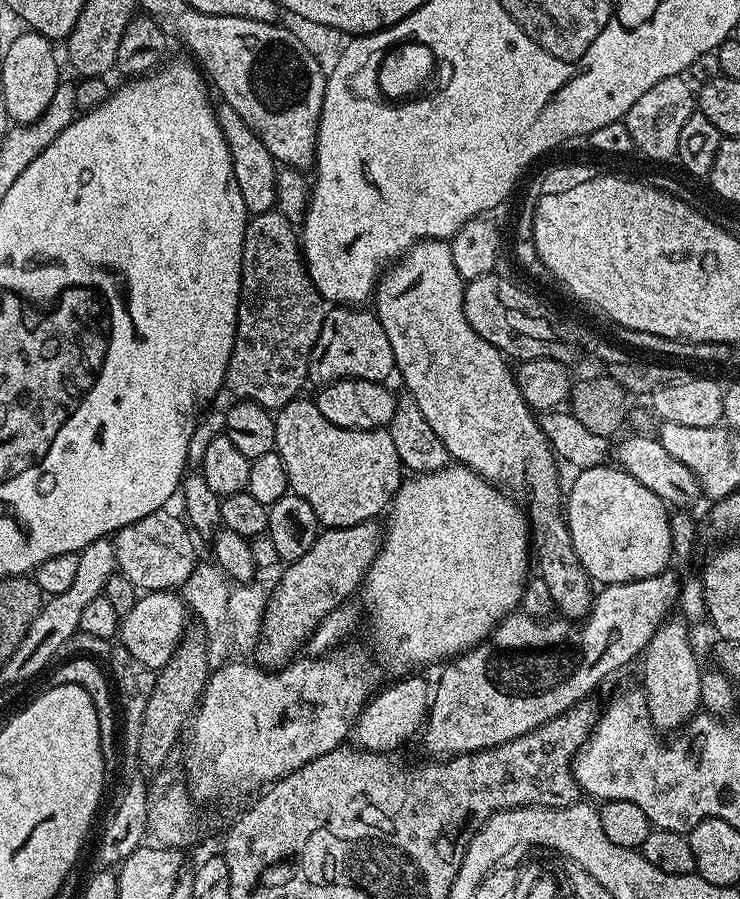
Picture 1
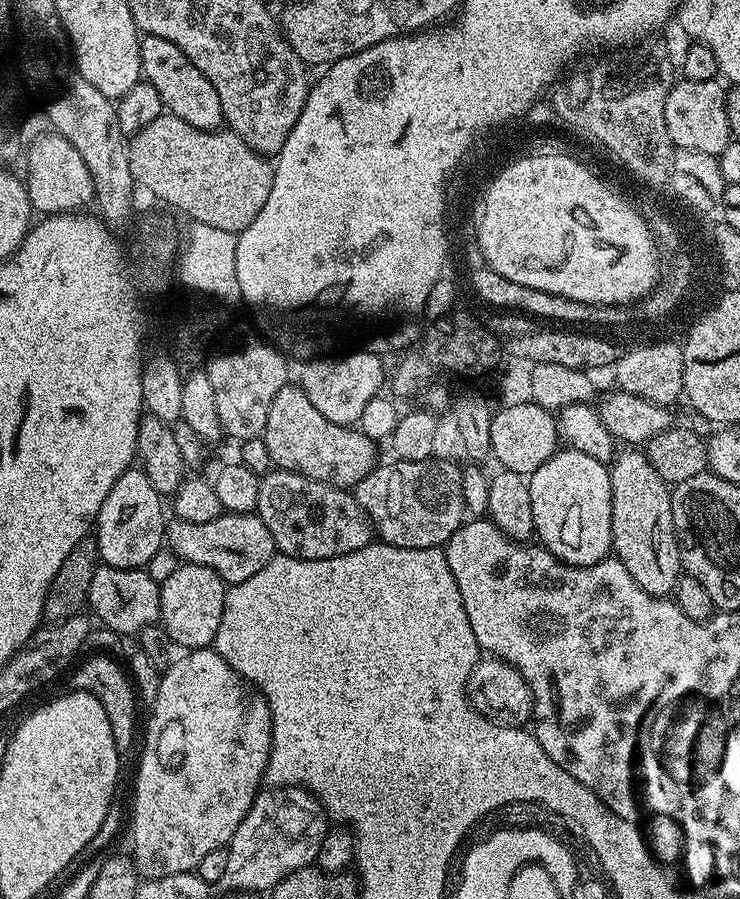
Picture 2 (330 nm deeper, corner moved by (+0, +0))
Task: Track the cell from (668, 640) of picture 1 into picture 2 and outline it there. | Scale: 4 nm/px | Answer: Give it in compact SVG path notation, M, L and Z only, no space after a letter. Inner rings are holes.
M640 450L617 451L610 464L612 473L612 552L615 559L630 570L634 582L642 586L651 596L668 598L676 591L676 584L682 575L680 562L680 543L674 530L672 513L672 493L670 485L658 474L658 470L648 461L647 455Z

